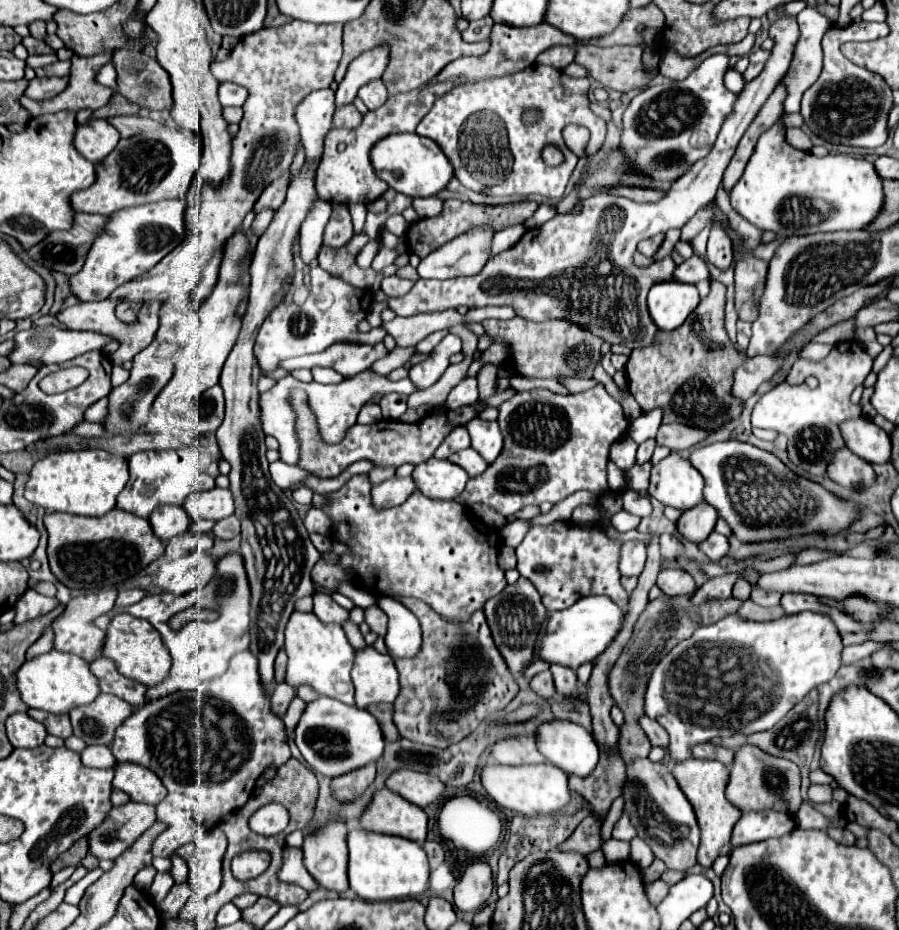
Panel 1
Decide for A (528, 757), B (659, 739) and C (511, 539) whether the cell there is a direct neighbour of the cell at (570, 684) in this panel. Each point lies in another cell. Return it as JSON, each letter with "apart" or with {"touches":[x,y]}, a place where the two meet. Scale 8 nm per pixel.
{"A":"apart","B":"apart","C":"apart"}

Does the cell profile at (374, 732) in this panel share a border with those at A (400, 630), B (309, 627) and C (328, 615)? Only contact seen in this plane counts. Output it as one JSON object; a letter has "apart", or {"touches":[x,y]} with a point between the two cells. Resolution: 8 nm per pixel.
{"A":"apart","B":{"touches":[337,699]},"C":"apart"}

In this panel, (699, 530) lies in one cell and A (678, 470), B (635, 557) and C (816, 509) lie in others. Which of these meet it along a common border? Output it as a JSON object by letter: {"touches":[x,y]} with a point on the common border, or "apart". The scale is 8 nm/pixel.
{"A":{"touches":[693,506]},"B":"apart","C":{"touches":[712,506]}}

